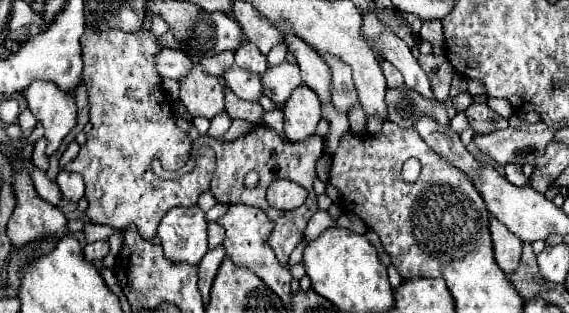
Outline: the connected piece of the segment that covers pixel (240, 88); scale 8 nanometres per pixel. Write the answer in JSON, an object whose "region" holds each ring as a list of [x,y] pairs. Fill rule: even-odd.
{"region":[[[235,64],[231,68],[227,68],[221,78],[223,78],[225,86],[231,88],[243,100],[257,102],[259,96],[263,96],[263,86],[261,86],[259,76],[253,72],[245,72],[245,70],[237,68]]]}

